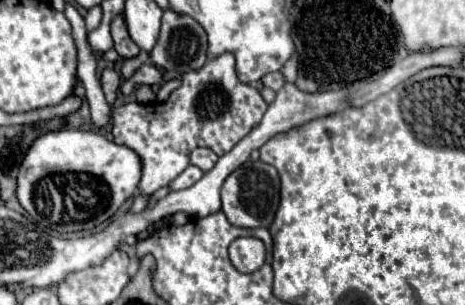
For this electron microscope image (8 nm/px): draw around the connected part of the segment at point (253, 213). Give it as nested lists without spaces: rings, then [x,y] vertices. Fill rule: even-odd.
[[[247,160],[243,166],[239,166],[235,172],[231,172],[221,186],[221,210],[225,212],[227,220],[233,226],[269,228],[277,206],[279,206],[279,174],[267,162]]]

